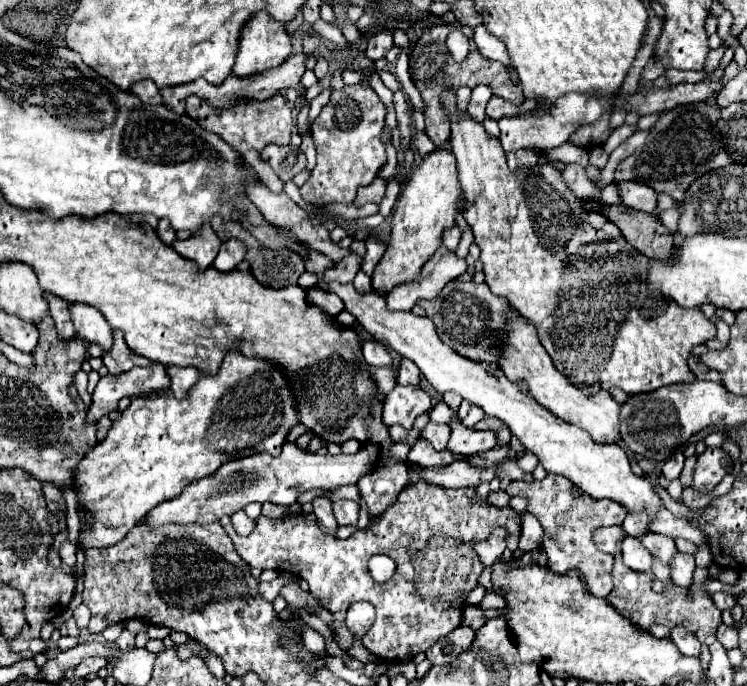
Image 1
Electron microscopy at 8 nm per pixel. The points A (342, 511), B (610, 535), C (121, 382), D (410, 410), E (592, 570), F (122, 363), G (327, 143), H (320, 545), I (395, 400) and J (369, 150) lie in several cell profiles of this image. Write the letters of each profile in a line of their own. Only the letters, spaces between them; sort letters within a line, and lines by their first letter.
A
B
C
D I
E
F
G J
H

